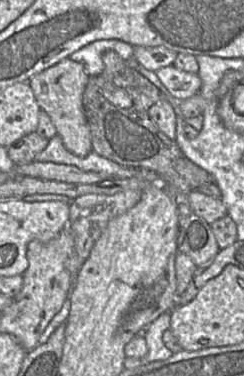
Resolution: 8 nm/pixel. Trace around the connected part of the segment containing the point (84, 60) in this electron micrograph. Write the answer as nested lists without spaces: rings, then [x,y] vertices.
[[[117,39],[98,40],[72,53],[69,58],[82,63],[90,77],[101,75],[104,70],[103,55],[107,51],[115,51],[121,58],[128,61],[128,51],[123,43],[126,42]]]

